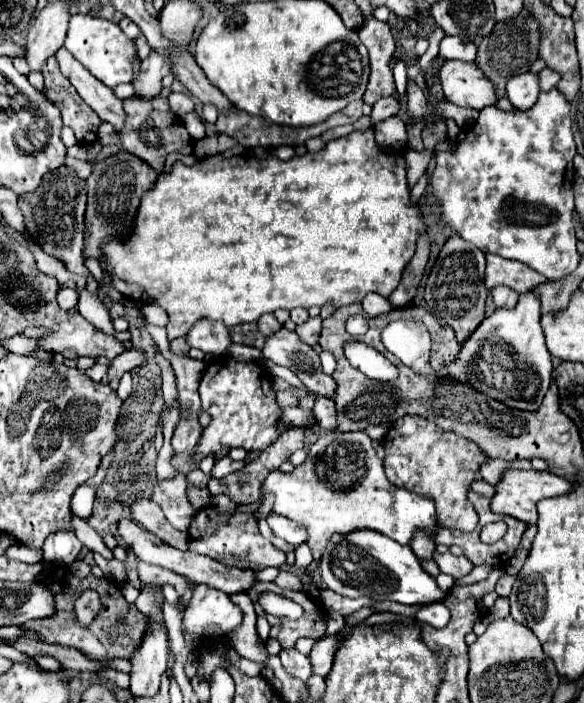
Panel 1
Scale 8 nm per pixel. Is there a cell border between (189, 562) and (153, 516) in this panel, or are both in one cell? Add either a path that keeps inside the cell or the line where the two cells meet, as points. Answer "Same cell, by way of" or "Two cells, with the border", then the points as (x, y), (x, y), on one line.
Two cells, with the border (132, 520), (140, 523), (141, 527), (144, 527), (149, 533), (158, 537), (167, 545), (172, 545), (180, 550), (188, 550)

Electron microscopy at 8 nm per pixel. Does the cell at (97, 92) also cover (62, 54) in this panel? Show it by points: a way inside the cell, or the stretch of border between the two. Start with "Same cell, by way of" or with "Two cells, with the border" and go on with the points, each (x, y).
Same cell, by way of (99, 89)

